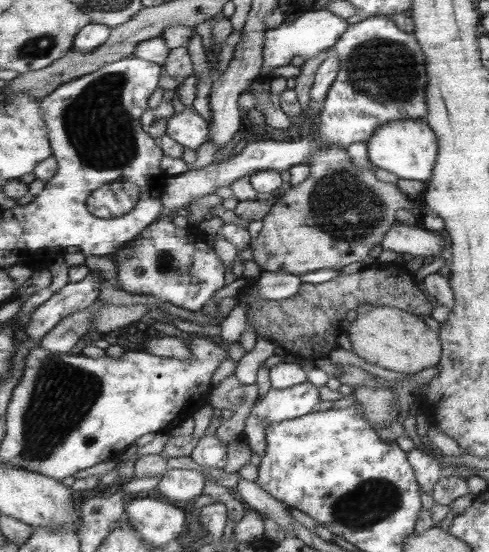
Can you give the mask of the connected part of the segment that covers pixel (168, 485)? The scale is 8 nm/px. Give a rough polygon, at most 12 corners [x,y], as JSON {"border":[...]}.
{"border":[[170,469],[159,483],[168,501],[196,501],[207,488],[203,469]]}

